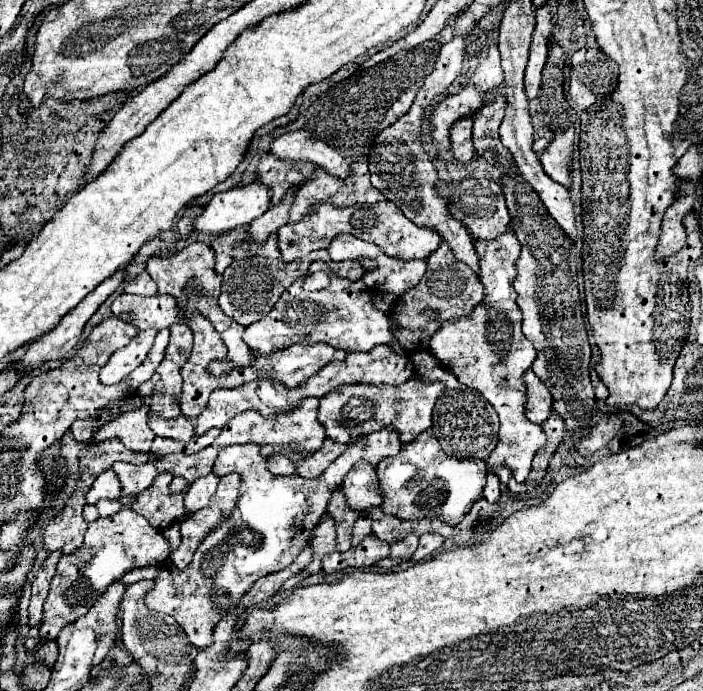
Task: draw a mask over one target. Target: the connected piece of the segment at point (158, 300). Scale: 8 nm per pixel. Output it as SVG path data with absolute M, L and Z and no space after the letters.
M122 293L112 303L112 313L132 321L138 329L148 327L170 327L172 323L180 323L180 315L176 309L176 299L168 295L128 295Z

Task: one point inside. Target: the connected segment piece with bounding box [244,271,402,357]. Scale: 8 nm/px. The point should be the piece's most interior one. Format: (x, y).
(336, 311)

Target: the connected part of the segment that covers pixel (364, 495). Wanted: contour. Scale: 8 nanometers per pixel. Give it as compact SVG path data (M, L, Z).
M360 461L350 469L350 473L344 477L342 493L348 501L348 505L356 512L365 510L370 506L379 506L383 501L380 497L376 471L366 461Z

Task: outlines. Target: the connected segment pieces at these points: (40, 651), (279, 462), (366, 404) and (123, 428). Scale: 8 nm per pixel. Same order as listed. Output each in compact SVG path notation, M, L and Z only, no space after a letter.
M44 641L36 651L32 651L32 661L34 661L34 663L44 663L44 665L48 665L48 669L54 665L56 657L58 657L56 641Z
M270 455L268 469L272 469L272 473L276 473L276 475L296 473L296 467L288 459L284 459L284 455Z
M418 373L404 385L342 385L320 399L318 419L326 427L326 437L338 443L352 443L362 435L368 435L382 427L394 427L400 431L400 441L408 443L418 433L432 425L432 409L442 393L442 381L424 381Z
M150 399L142 407L138 407L134 411L128 411L128 413L122 413L120 417L116 417L116 419L108 421L106 425L98 427L88 443L94 445L96 441L118 437L126 445L126 449L132 449L136 453L150 451L154 433L148 427L148 421L146 421L148 409L150 409Z

